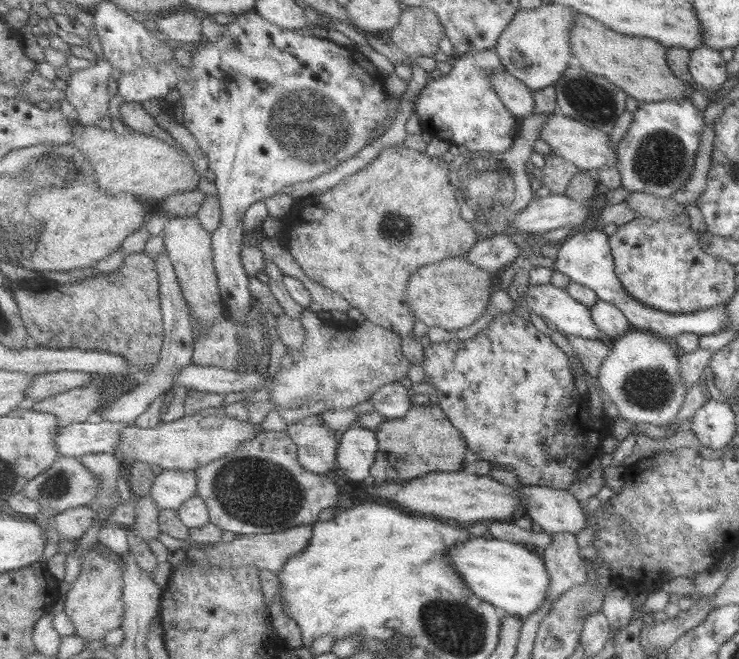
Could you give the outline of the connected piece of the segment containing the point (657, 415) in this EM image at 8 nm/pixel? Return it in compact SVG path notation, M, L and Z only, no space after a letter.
M631 328L621 337L610 341L609 346L609 354L601 362L594 381L605 392L609 402L615 405L617 417L635 425L668 426L679 414L687 394L687 388L679 379L679 360L672 340Z

